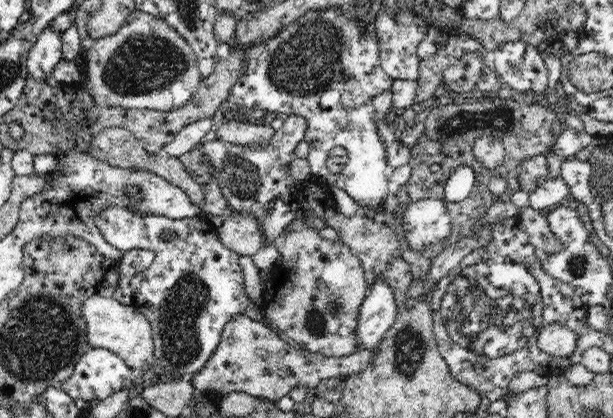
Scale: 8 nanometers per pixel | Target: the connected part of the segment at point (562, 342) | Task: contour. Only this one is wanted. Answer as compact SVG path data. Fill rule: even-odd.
M553 323L545 325L537 338L537 348L541 352L551 355L552 357L571 357L576 354L576 344L579 336L573 333L571 329Z

